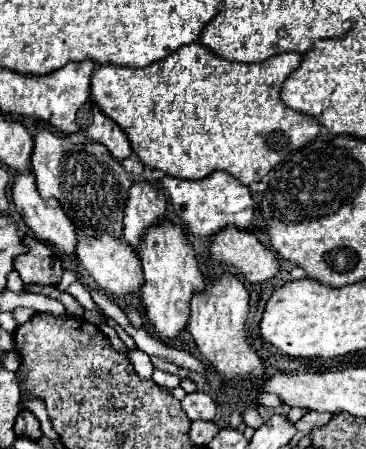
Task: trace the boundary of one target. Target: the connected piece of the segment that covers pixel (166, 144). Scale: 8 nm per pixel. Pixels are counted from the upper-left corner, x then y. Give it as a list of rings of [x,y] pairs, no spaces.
[[[192,43],[144,69],[98,65],[92,71],[90,97],[108,119],[120,125],[144,165],[192,181],[224,169],[242,185],[250,185],[320,133],[320,123],[314,117],[304,117],[280,101],[280,87],[300,65],[300,57],[298,53],[280,53],[264,63],[228,63],[204,45]]]

